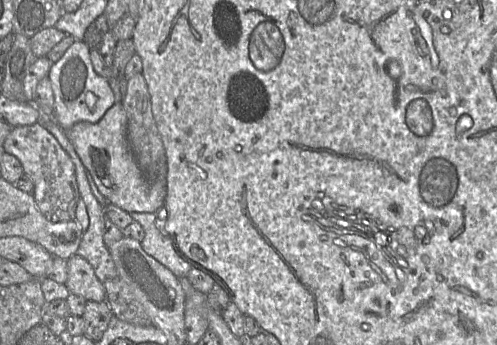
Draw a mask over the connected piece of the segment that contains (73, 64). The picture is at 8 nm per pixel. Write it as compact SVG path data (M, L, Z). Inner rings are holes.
M76 40L48 73L54 94L54 119L63 130L78 122L97 123L115 103L109 81L95 72L89 54L89 47Z

